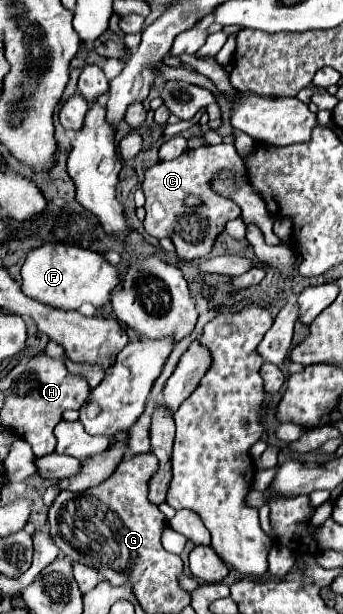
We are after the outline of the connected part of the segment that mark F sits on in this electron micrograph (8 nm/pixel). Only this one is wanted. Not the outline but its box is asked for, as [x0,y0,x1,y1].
[21,243,121,311]

